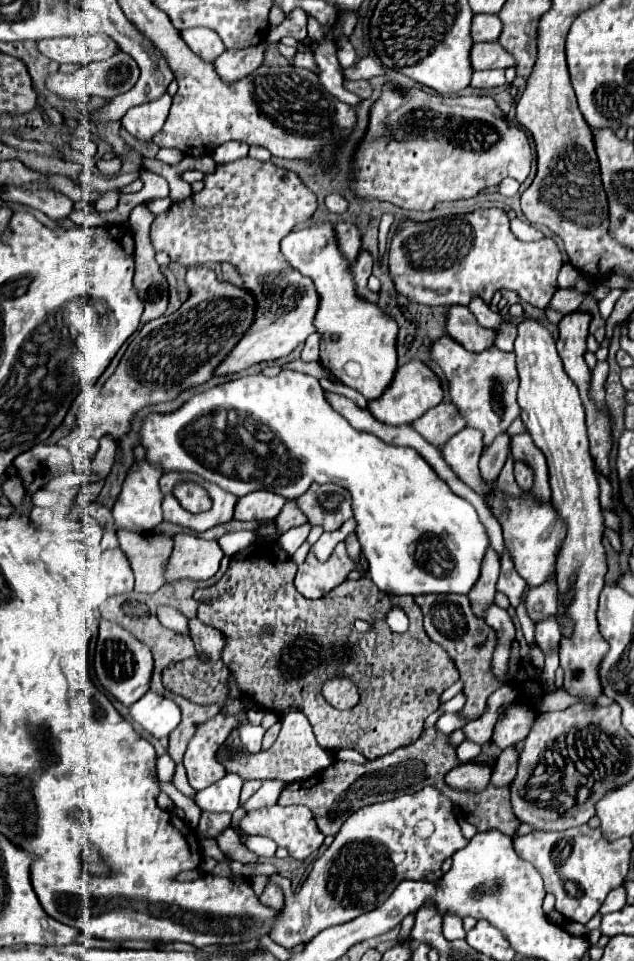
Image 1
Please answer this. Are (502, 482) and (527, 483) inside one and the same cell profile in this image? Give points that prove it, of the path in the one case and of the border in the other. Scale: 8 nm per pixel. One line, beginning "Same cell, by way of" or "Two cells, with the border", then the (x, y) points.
Two cells, with the border (515, 461), (515, 467), (513, 467), (513, 473), (515, 473), (515, 481), (517, 481), (517, 485), (519, 485), (521, 490), (524, 492)

